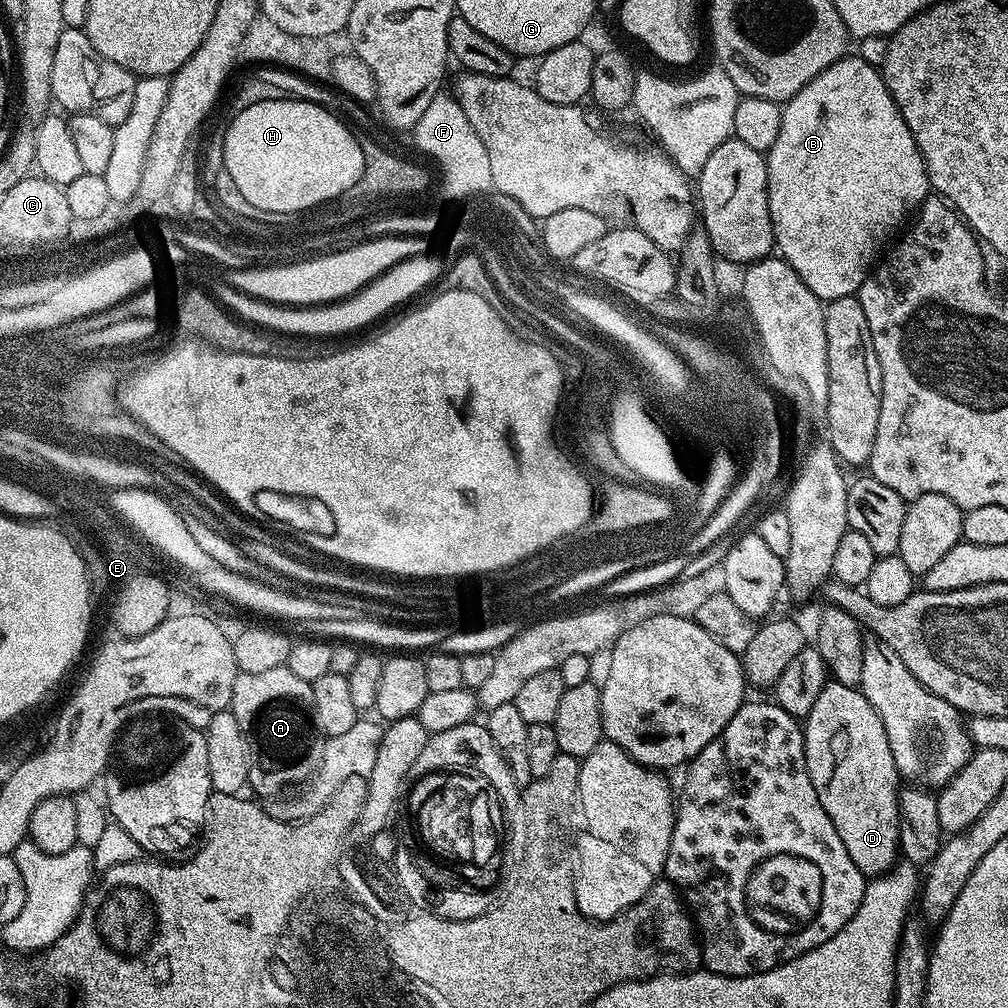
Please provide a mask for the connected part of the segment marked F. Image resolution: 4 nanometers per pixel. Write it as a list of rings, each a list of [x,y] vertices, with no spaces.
[[[441,94],[426,106],[422,118],[418,118],[414,129],[416,144],[429,156],[436,160],[440,172],[444,175],[443,195],[450,199],[476,198],[487,193],[492,188],[492,175],[490,174],[490,158],[486,146],[482,146],[482,138],[470,124],[470,118],[456,101],[455,95]]]

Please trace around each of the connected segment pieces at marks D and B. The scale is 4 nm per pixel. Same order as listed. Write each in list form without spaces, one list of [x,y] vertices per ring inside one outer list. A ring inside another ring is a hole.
[[[829,680],[811,706],[810,714],[805,716],[802,731],[807,773],[810,774],[818,800],[834,822],[834,828],[850,854],[851,861],[867,877],[884,875],[897,863],[899,857],[900,775],[894,765],[894,756],[890,754],[889,739],[886,738],[881,718],[861,690]]]
[[[848,54],[844,59],[834,62],[826,70],[822,70],[822,74],[818,74],[818,78],[814,78],[806,86],[802,86],[802,90],[798,90],[798,94],[794,94],[794,98],[786,101],[782,108],[782,122],[778,126],[778,134],[774,138],[770,150],[766,153],[766,159],[768,162],[768,205],[776,239],[775,247],[778,252],[780,248],[779,255],[782,259],[794,269],[798,278],[802,278],[802,282],[806,282],[806,286],[810,286],[812,293],[822,302],[859,293],[861,286],[864,285],[864,280],[873,271],[874,265],[881,255],[880,247],[887,242],[888,235],[904,219],[907,221],[930,195],[928,172],[924,168],[924,159],[920,157],[920,151],[914,142],[910,126],[906,126],[906,122],[890,94],[888,83],[885,82],[881,69],[870,66],[858,54]]]

